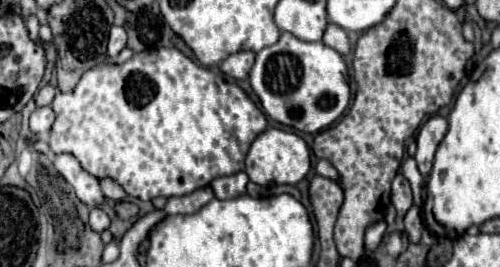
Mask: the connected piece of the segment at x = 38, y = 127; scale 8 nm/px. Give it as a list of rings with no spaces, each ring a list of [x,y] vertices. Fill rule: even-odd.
[[[51,106],[37,108],[37,110],[31,114],[31,132],[45,136],[45,134],[51,130],[53,122],[55,122],[55,112],[53,112]]]

